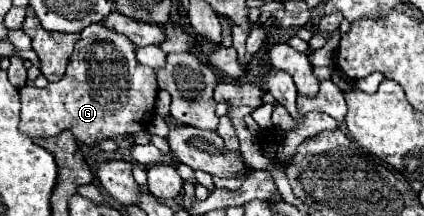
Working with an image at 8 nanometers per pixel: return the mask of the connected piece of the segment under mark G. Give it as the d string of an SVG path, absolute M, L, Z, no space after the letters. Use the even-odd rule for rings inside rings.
M102 23L88 25L76 43L74 55L68 63L64 77L56 83L48 83L48 87L38 89L26 85L20 91L22 109L20 109L20 131L26 137L56 137L64 131L70 131L80 145L96 147L104 139L112 139L114 135L134 135L138 131L146 131L148 123L154 117L154 101L156 101L156 75L150 67L144 67L136 61L134 43L120 33L106 29Z

